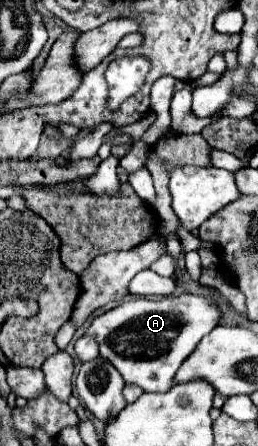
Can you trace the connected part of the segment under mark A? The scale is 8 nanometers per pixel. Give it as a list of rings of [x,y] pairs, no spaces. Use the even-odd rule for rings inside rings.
[[[180,294],[162,300],[130,298],[120,306],[96,316],[86,334],[96,338],[100,358],[116,366],[122,378],[138,384],[144,392],[166,392],[172,388],[172,378],[186,356],[196,348],[220,318],[216,302],[206,296]]]

